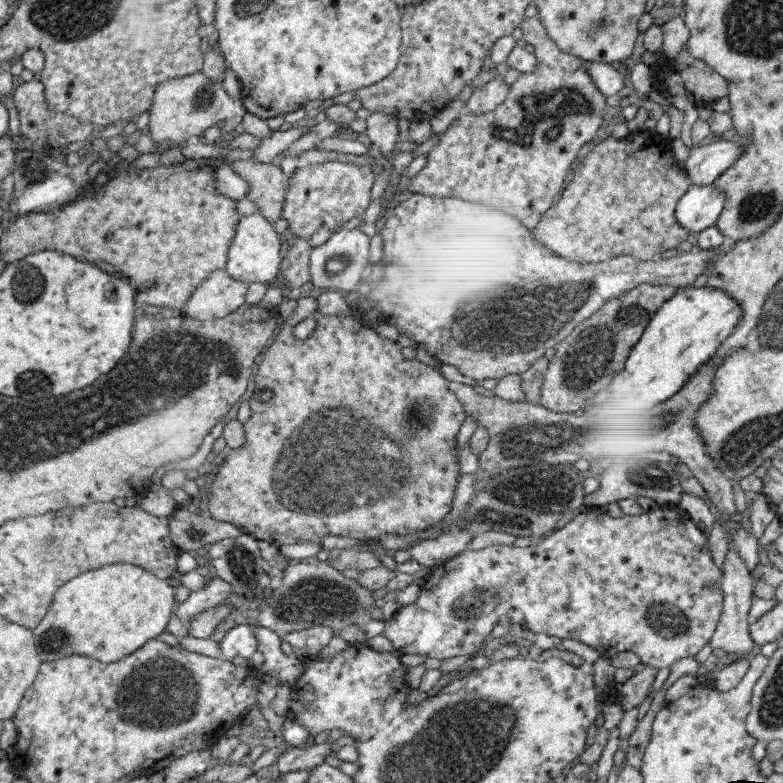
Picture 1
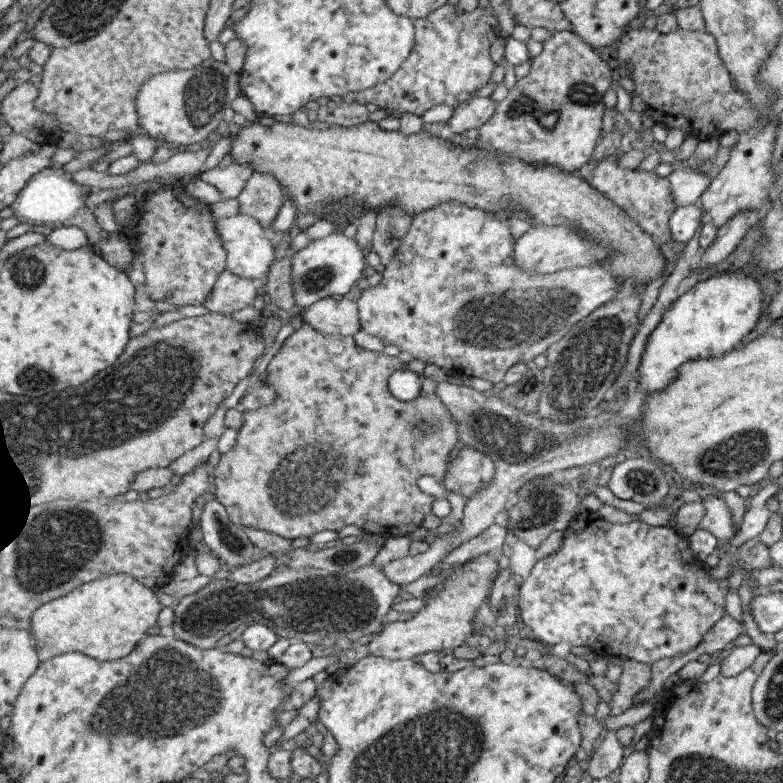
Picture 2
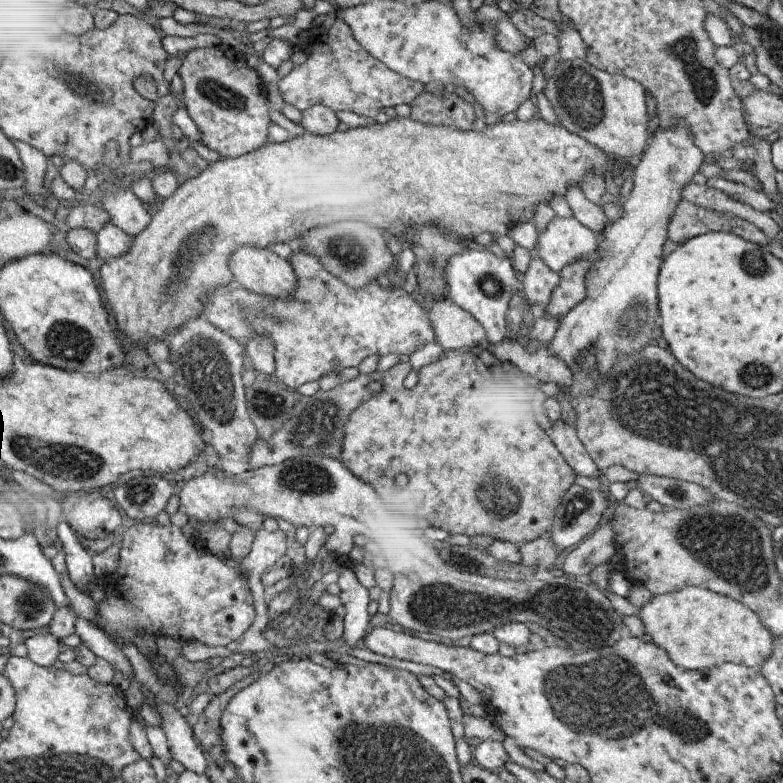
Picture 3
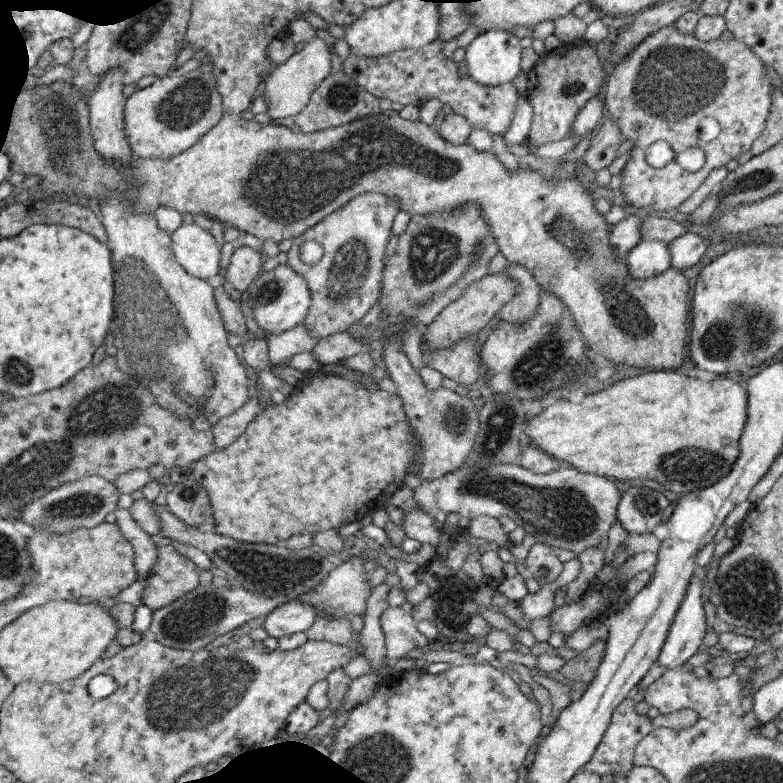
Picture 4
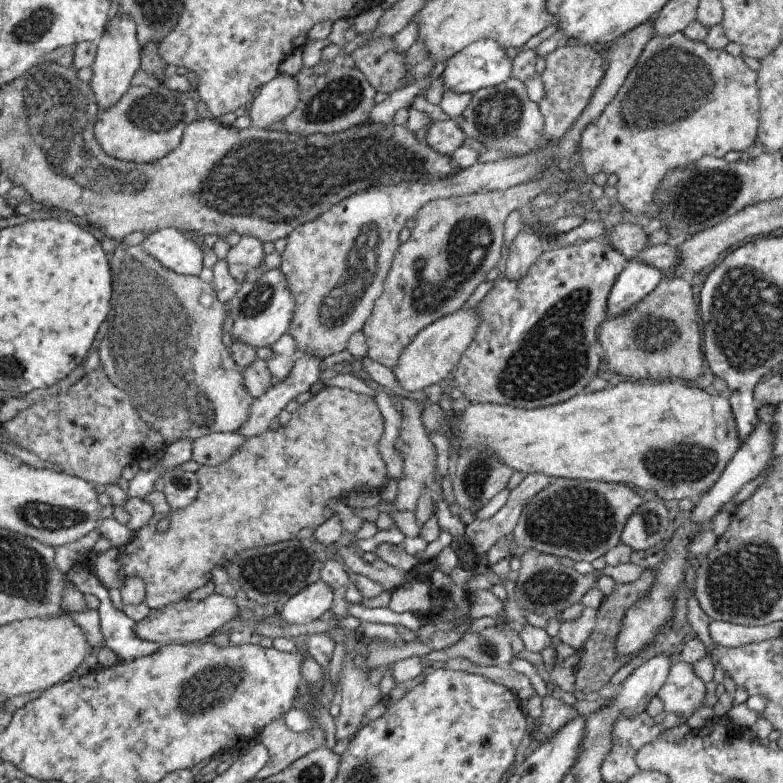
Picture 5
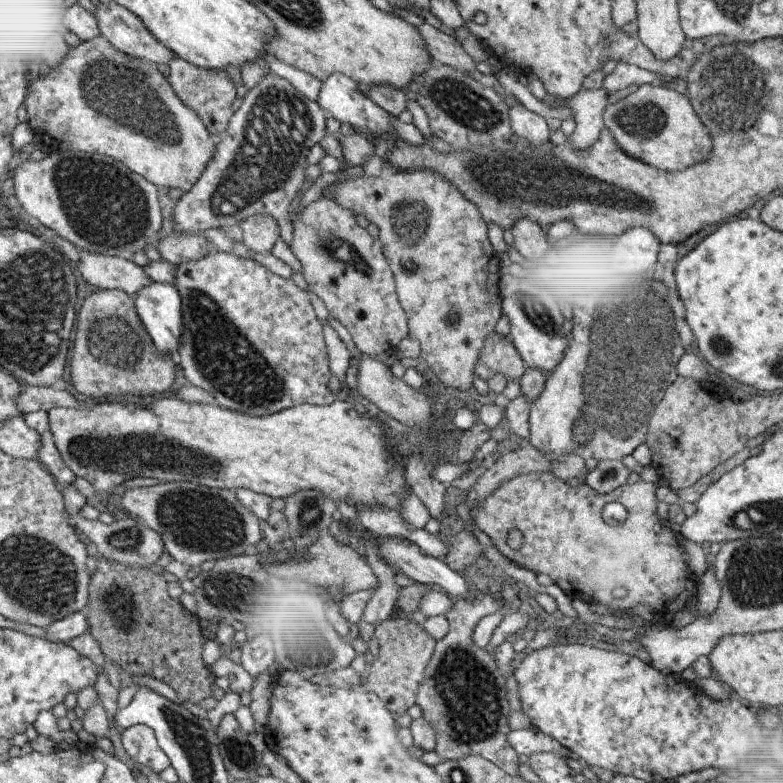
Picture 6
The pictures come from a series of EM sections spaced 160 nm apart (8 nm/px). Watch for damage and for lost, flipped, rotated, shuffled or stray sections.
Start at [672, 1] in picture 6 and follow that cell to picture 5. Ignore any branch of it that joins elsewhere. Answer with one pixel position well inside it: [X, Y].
[117, 61]

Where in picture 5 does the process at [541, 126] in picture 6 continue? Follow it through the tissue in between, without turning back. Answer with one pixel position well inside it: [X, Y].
[272, 103]

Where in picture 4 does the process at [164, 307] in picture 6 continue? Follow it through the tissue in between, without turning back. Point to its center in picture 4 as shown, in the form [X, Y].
[648, 259]

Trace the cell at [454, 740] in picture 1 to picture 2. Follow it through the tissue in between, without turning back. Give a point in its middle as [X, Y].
[437, 754]

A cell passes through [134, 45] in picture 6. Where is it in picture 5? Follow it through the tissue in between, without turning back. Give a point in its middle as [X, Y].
[673, 18]

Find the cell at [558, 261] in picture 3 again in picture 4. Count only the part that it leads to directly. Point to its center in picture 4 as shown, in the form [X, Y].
[195, 249]

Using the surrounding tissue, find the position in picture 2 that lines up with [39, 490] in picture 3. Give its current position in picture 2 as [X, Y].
[743, 490]

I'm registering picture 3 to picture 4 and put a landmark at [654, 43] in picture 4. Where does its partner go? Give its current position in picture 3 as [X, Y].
[128, 43]

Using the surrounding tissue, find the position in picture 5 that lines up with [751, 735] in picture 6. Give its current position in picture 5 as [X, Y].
[31, 735]

